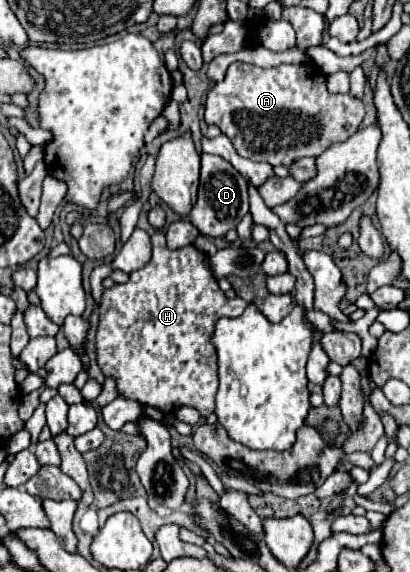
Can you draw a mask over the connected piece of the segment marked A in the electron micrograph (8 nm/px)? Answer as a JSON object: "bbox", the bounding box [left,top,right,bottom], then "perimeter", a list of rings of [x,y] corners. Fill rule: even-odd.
{"bbox":[205,62,365,164],"perimeter":[[[233,62],[227,68],[225,80],[217,82],[207,94],[205,102],[205,122],[215,124],[235,146],[235,150],[255,162],[293,164],[305,156],[319,156],[331,144],[345,142],[351,134],[357,132],[365,116],[363,102],[351,94],[329,94],[323,72],[315,64],[279,64],[275,68],[263,70],[245,62]]]}

